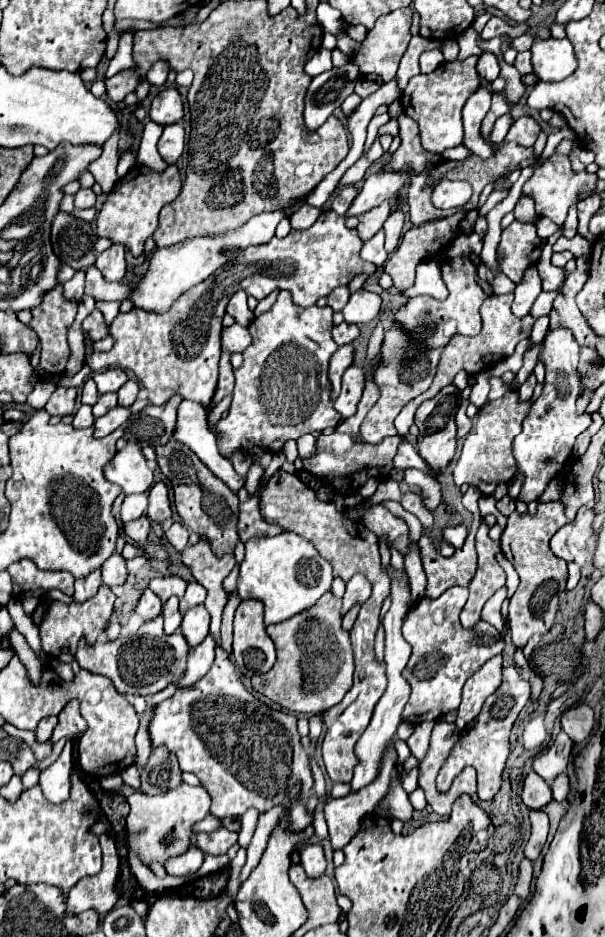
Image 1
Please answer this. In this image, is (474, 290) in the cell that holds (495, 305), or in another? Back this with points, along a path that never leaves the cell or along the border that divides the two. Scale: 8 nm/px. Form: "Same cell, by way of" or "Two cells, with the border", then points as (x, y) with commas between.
Two cells, with the border (446, 346), (455, 335), (461, 334), (474, 337), (481, 332), (483, 324), (481, 319), (481, 307), (482, 304), (493, 294)

